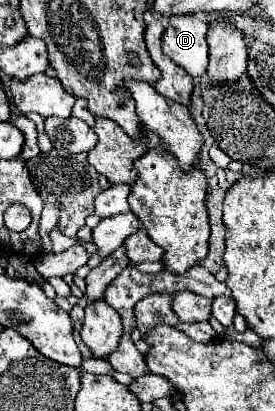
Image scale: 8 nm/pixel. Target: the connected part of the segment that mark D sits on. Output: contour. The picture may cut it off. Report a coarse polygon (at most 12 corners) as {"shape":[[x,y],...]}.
{"shape":[[170,18],[162,50],[192,78],[208,70],[208,22]]}

